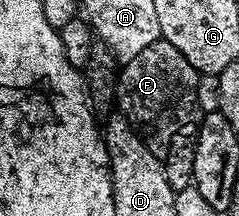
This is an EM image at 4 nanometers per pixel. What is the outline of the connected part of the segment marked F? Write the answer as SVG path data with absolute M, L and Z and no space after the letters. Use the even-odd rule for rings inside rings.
M163 38L150 42L142 54L134 54L119 69L116 81L116 99L119 115L128 119L140 133L144 145L158 158L162 174L174 190L192 184L192 167L196 153L196 134L200 130L202 113L196 100L198 73L178 49Z

